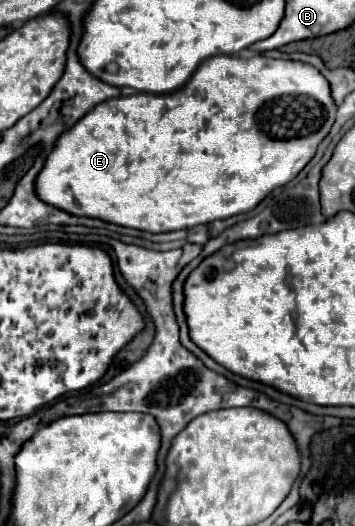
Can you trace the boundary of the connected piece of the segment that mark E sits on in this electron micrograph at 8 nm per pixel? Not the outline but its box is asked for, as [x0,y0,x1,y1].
[37,49,335,233]

